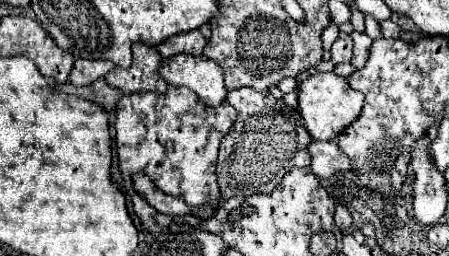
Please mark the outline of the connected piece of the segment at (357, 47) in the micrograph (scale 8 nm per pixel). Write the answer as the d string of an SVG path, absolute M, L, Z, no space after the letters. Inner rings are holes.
M353 31L351 39L353 39L353 59L351 59L351 65L355 69L361 69L367 63L367 53L369 53L369 47L371 47L373 41L367 37L367 33L359 33L359 31Z

